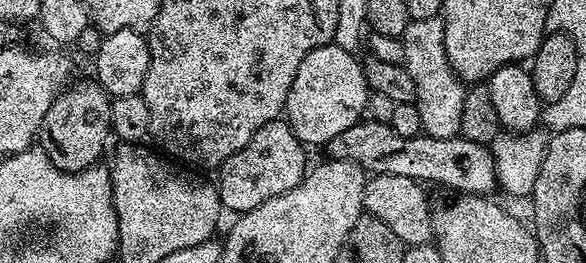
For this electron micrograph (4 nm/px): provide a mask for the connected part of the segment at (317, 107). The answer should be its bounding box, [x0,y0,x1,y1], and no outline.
[284,42,366,146]

